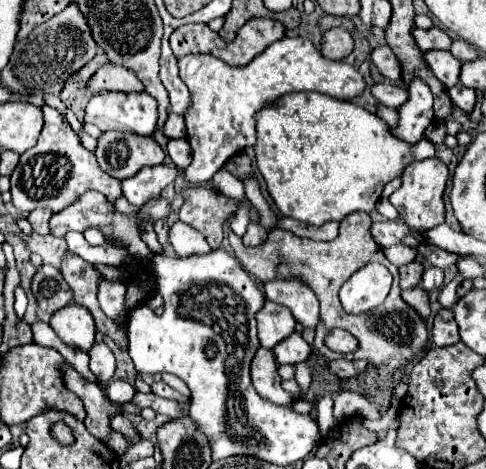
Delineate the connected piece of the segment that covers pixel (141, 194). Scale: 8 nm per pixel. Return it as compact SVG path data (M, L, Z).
M168 165L148 167L148 169L142 169L140 173L136 173L134 177L124 179L122 191L124 191L124 197L128 199L130 205L144 207L144 203L148 203L148 199L160 197L162 189L166 185L174 183L176 177L178 177L176 167L168 167Z

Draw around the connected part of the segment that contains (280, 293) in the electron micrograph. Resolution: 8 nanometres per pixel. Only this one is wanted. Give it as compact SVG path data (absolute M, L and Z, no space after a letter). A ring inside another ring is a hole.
M272 279L264 283L264 293L270 301L280 303L292 311L296 321L304 327L318 327L318 299L300 279Z

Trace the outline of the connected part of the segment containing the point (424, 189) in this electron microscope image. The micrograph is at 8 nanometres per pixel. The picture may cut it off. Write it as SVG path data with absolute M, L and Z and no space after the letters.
M424 159L408 165L402 173L402 185L390 195L390 203L398 209L402 221L414 231L426 231L444 223L442 195L448 181L448 167L440 159Z

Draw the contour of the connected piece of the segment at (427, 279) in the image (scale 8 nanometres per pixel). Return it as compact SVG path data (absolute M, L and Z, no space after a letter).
M426 267L424 277L422 277L422 287L426 291L440 289L442 287L442 281L444 281L444 271L440 267Z

